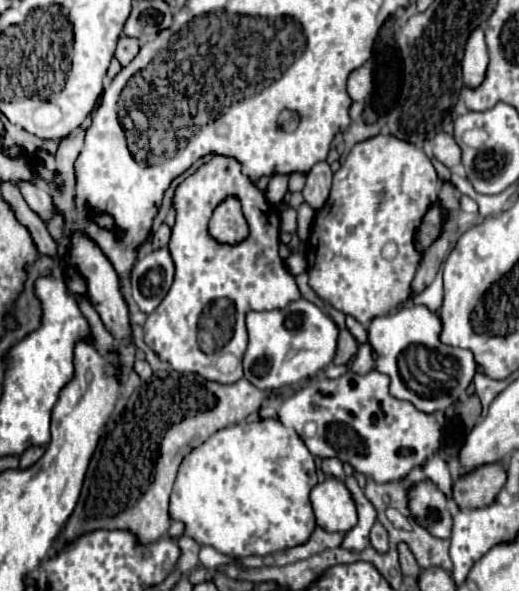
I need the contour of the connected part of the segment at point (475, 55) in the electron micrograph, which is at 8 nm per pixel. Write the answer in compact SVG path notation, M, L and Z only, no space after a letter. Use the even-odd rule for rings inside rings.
M476 27L464 47L464 59L462 59L462 73L464 73L464 83L466 85L480 85L484 79L488 67L488 51L484 43L484 31L482 27Z

